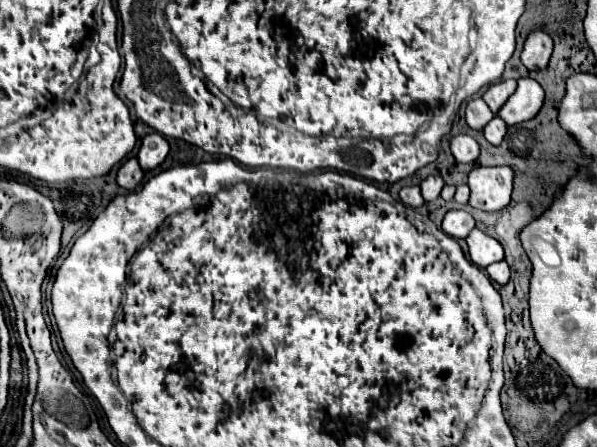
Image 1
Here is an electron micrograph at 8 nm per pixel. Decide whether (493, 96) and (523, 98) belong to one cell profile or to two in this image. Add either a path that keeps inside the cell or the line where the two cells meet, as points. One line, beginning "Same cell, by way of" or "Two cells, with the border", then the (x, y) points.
Two cells, with the border (498, 115), (499, 110), (503, 108), (503, 106), (511, 99), (511, 96), (513, 96), (513, 94), (515, 93), (515, 90), (517, 89), (517, 81)

